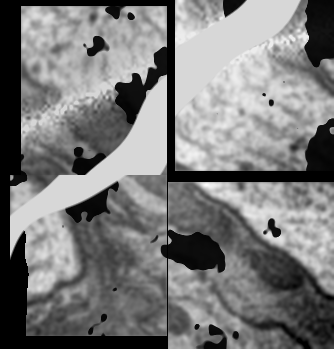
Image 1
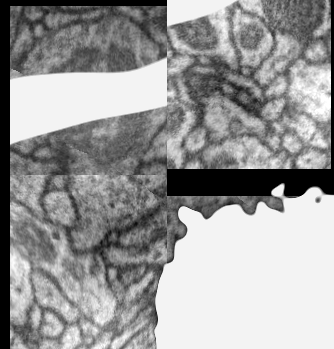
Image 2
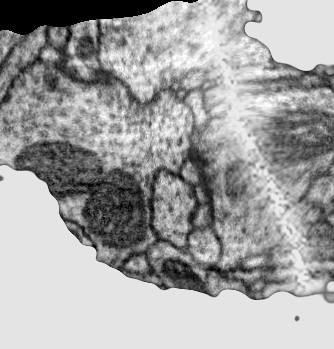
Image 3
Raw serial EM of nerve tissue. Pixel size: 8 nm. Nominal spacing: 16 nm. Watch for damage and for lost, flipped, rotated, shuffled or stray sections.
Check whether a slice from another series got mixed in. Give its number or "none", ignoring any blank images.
1

